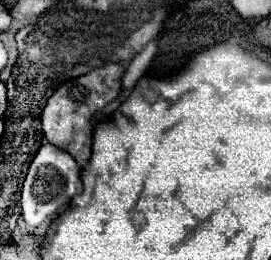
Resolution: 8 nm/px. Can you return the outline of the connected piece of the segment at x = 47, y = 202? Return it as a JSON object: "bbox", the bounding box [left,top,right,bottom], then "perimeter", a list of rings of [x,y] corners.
{"bbox":[21,143,83,227],"perimeter":[[[45,143],[39,147],[35,159],[31,161],[31,167],[29,167],[29,173],[25,177],[25,183],[23,183],[23,193],[21,193],[21,209],[23,209],[23,221],[31,227],[39,227],[45,219],[49,219],[59,207],[67,205],[71,201],[73,195],[81,193],[83,191],[83,185],[81,185],[81,179],[79,179],[79,165],[75,163],[75,159],[51,145],[51,143]]]}

